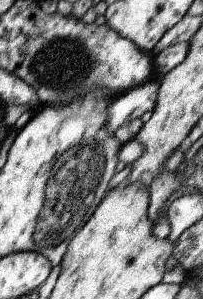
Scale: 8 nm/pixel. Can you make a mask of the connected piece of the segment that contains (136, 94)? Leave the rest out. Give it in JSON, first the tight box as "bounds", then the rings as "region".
{"bounds":[107,80,160,134],"region":[[[146,80],[118,95],[109,107],[107,132],[114,134],[121,125],[142,117],[146,111],[153,111],[157,105],[160,86],[155,80]]]}

